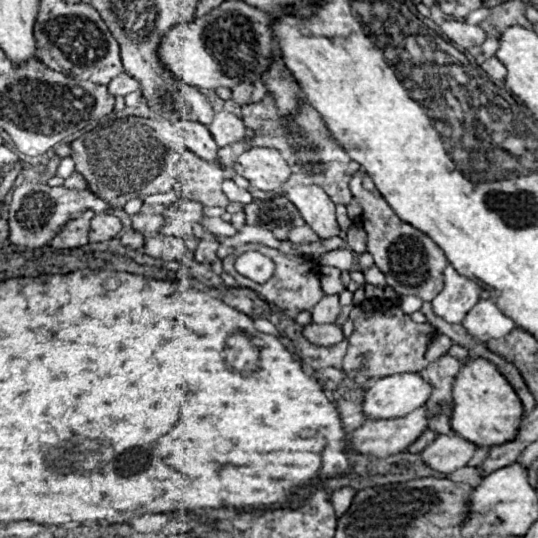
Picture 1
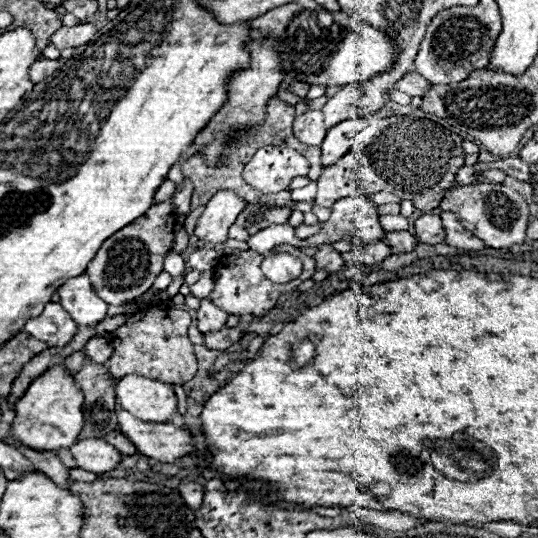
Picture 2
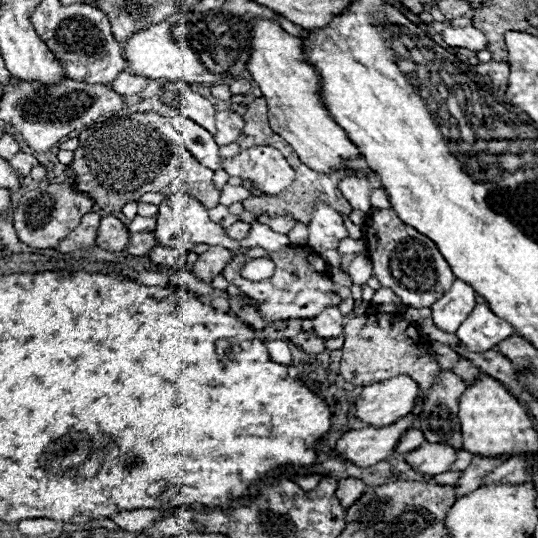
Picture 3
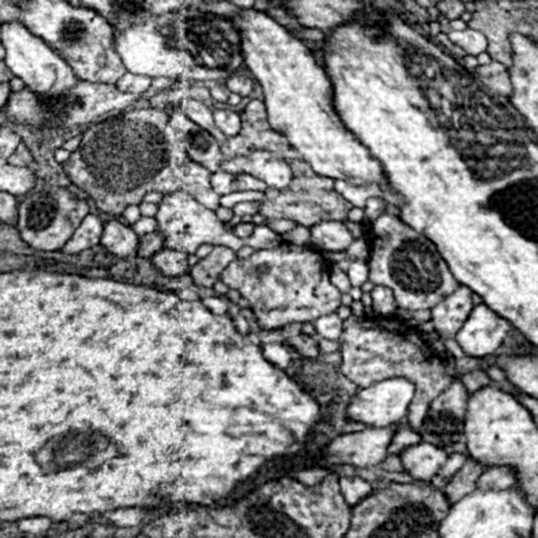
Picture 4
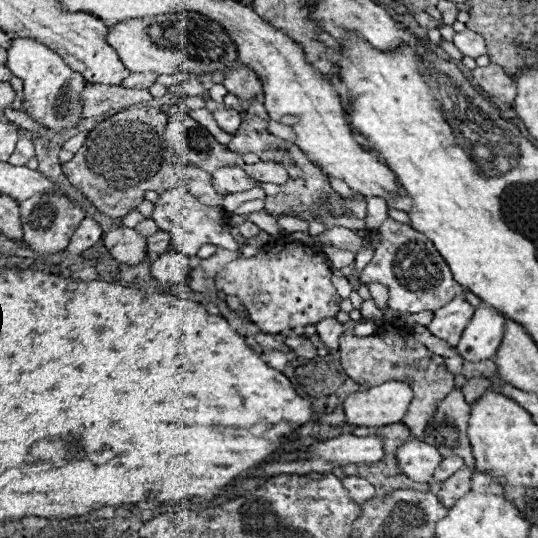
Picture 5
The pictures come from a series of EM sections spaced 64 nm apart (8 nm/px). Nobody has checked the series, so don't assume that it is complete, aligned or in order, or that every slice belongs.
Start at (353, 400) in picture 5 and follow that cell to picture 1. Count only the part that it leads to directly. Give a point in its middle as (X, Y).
(397, 395)

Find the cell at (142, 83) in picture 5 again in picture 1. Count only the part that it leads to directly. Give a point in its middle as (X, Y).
(122, 86)

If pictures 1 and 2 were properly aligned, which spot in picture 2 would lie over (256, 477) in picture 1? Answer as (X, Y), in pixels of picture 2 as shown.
(281, 477)

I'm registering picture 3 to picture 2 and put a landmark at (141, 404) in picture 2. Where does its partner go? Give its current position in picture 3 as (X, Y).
(396, 404)

